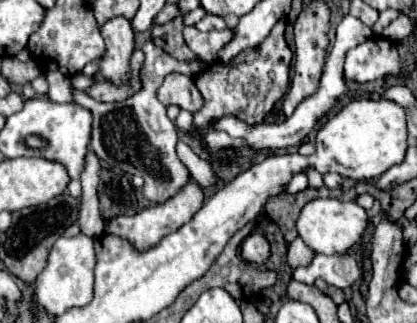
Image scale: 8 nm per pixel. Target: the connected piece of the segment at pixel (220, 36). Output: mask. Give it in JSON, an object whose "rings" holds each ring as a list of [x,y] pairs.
{"rings":[[[194,26],[184,28],[184,40],[188,48],[198,54],[206,62],[214,62],[218,58],[218,52],[222,46],[226,46],[232,40],[232,32],[226,30],[212,30],[212,32],[200,32]]]}

